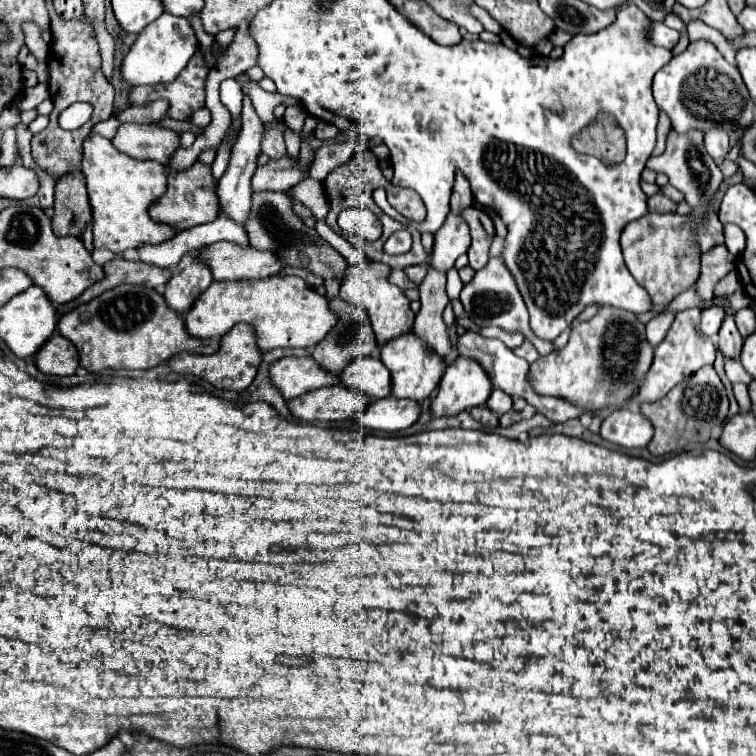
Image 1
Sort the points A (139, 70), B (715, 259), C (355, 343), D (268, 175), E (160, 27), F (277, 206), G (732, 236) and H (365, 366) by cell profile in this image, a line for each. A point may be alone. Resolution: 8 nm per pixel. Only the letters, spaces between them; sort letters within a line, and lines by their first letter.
A E
B
C
D
F
G
H

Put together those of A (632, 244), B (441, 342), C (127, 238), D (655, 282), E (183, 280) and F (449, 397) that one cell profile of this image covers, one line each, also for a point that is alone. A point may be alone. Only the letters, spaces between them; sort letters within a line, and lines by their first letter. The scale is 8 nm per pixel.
A D
B
C
E
F

